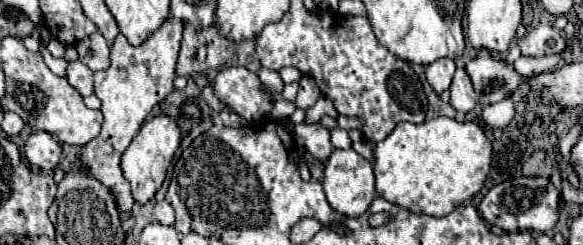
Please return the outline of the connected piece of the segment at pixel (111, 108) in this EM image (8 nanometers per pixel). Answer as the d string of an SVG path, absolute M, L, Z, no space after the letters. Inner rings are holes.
M166 20L144 44L132 46L128 40L118 34L112 48L110 48L110 68L102 72L94 72L94 92L102 100L102 130L100 134L80 148L80 164L86 166L86 172L94 176L98 182L106 184L118 204L120 220L128 220L132 216L134 198L130 192L130 184L120 170L120 156L126 146L132 142L136 132L140 130L144 118L150 114L154 104L162 102L174 90L174 70L180 50L184 22L180 20Z

